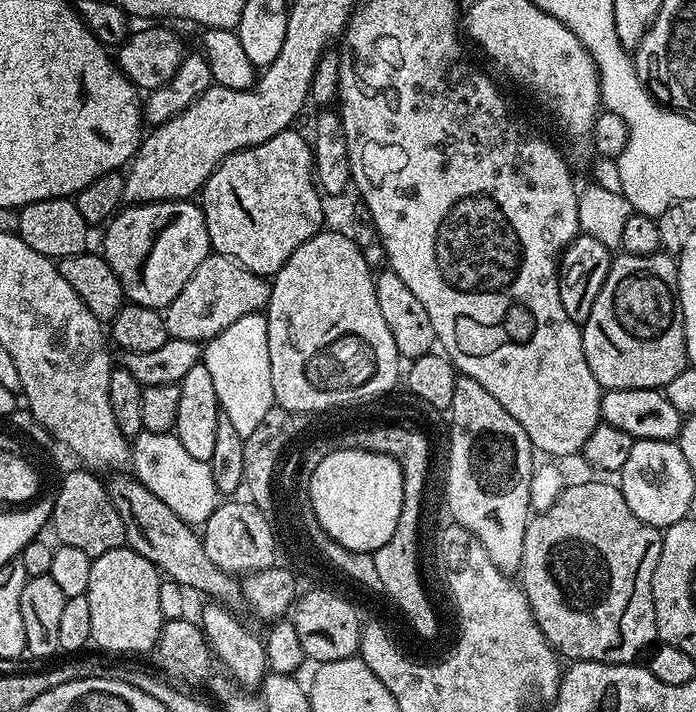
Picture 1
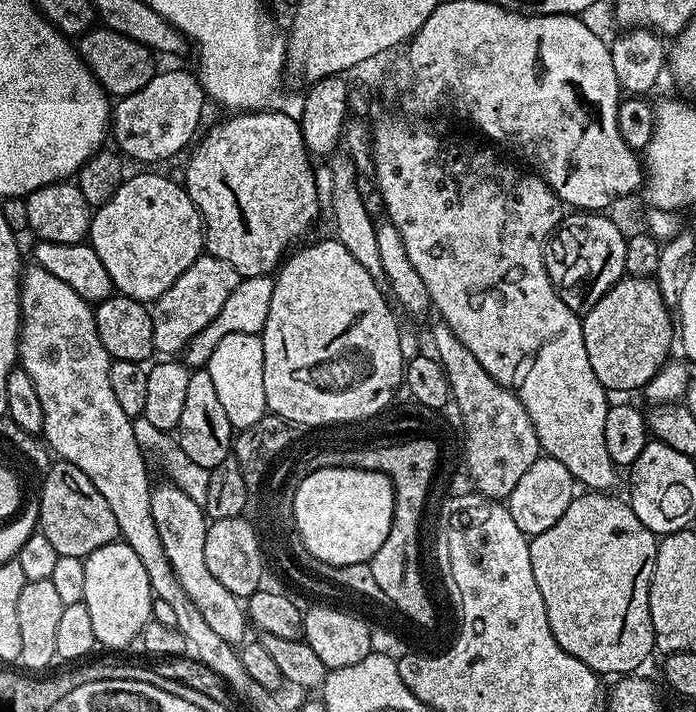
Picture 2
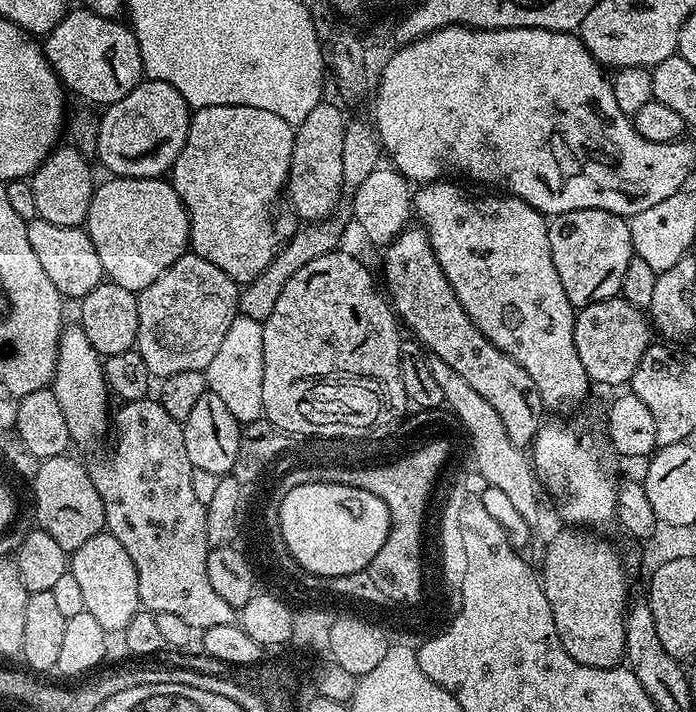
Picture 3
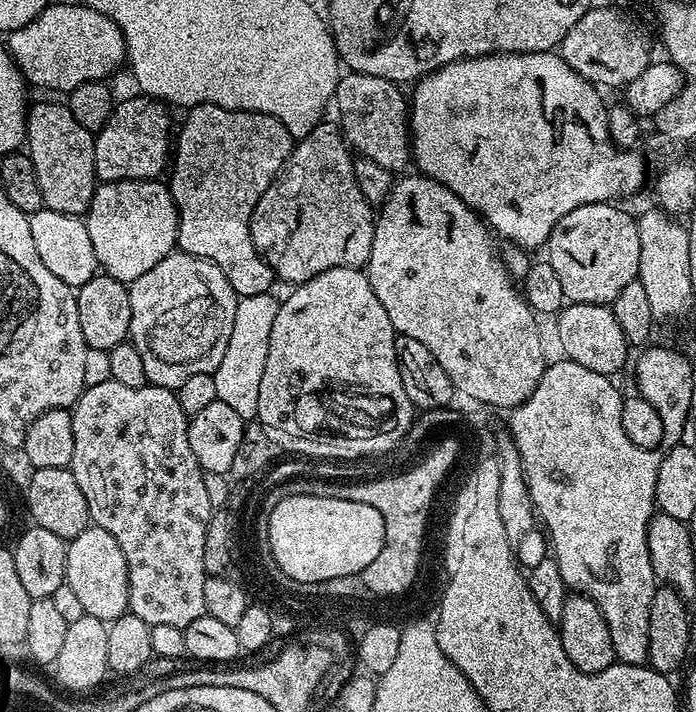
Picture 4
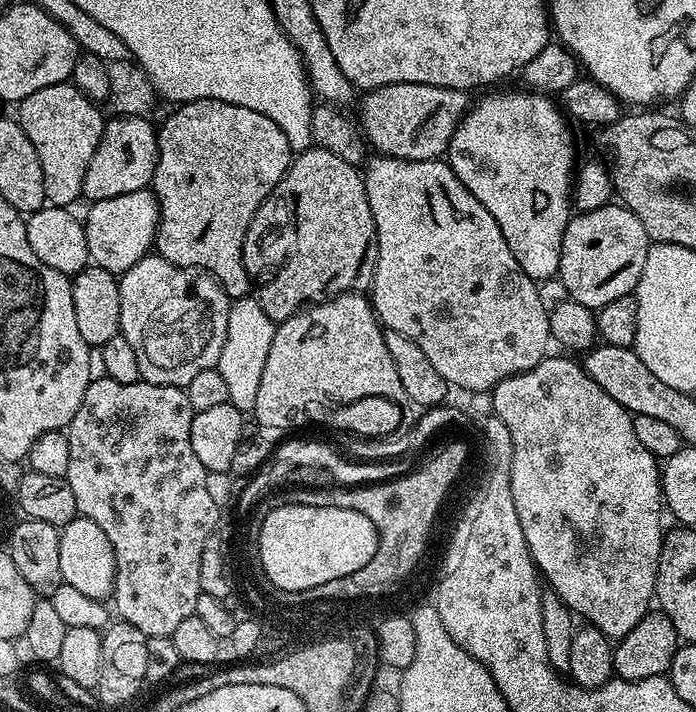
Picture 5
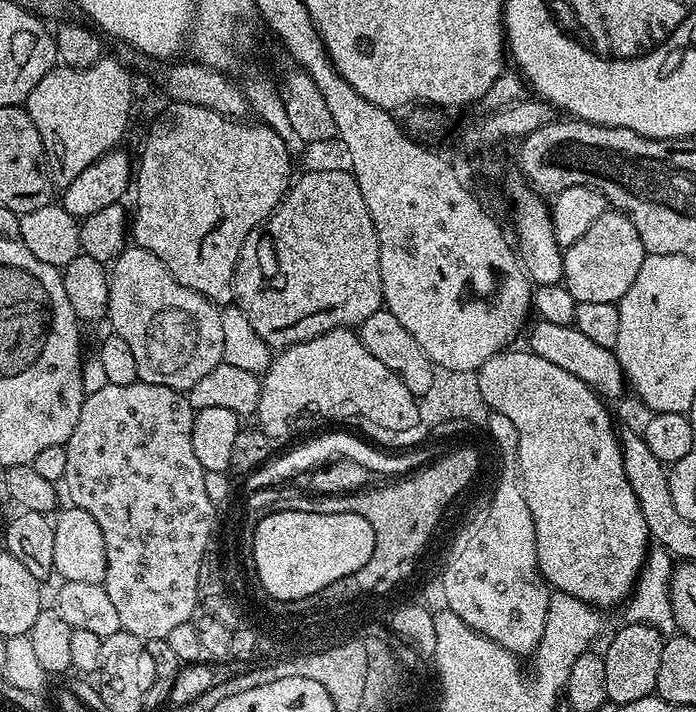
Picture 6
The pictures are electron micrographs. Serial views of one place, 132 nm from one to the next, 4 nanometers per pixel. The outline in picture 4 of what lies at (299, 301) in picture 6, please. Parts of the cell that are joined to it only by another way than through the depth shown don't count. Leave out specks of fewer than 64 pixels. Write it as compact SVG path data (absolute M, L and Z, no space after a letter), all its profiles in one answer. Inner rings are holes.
M321 122L310 134L299 137L279 176L258 198L250 222L254 246L276 274L277 281L285 280L288 286L305 284L310 278L331 268L360 268L367 265L370 246L374 242L373 205L358 190L356 165L344 133L335 123Z

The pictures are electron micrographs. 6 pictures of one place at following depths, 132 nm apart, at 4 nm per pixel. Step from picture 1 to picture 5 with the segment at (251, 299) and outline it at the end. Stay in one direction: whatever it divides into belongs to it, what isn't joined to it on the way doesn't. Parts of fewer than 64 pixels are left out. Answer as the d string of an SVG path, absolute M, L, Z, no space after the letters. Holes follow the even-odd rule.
M149 254L141 258L138 262L134 262L134 266L130 266L130 270L126 270L119 277L119 282L120 335L124 336L126 342L130 342L130 346L134 349L134 355L138 358L138 370L140 371L141 381L149 384L165 384L166 386L174 386L175 388L184 388L193 380L194 374L202 374L202 370L210 370L216 366L218 358L222 354L222 342L226 342L226 322L228 321L230 297L220 287L220 283L213 276L199 270L179 268L170 262L166 262L166 258L162 258L159 254Z

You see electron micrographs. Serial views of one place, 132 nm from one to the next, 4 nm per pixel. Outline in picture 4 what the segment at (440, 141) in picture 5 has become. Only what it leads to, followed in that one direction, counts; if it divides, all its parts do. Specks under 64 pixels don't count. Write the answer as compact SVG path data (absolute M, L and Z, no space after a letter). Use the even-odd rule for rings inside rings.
M348 70L341 75L334 97L334 112L336 108L340 115L338 127L344 133L349 149L378 162L378 166L393 174L403 173L407 164L409 167L412 154L410 104L400 88L399 83L386 78Z

